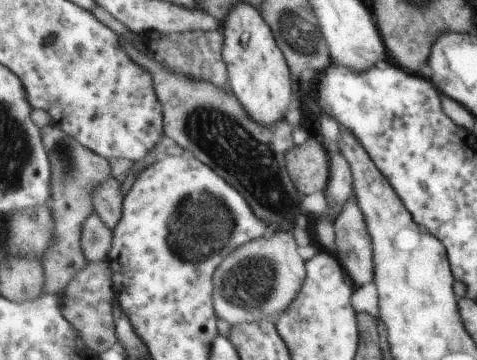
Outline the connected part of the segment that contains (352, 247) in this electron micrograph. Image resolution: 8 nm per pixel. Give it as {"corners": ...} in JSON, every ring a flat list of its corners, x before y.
{"corners":[[353,196,333,226,336,236,335,244,338,244,338,256,346,272,349,273,354,288,362,288,372,283,370,240,364,230,362,214,358,212,358,205]]}

